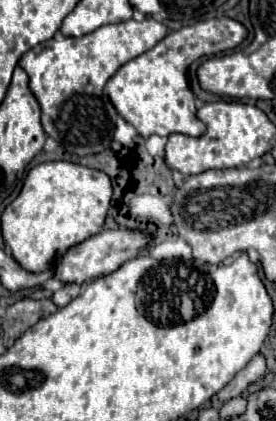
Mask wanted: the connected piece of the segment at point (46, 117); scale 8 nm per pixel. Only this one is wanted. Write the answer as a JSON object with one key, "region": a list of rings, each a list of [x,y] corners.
{"region":[[[149,16],[143,22],[127,20],[127,22],[119,22],[119,24],[107,24],[107,26],[101,26],[95,32],[85,34],[81,38],[66,37],[61,34],[61,31],[58,31],[51,40],[43,42],[43,44],[31,48],[27,54],[23,54],[23,58],[19,60],[19,66],[29,76],[29,88],[41,106],[41,122],[43,122],[47,136],[51,136],[67,152],[77,154],[77,156],[89,156],[89,154],[103,152],[111,144],[115,120],[117,120],[117,112],[113,108],[113,114],[109,114],[109,130],[107,130],[107,104],[105,104],[105,94],[103,94],[105,82],[123,64],[127,64],[129,60],[137,58],[143,52],[151,50],[159,40],[165,38],[165,34],[167,34],[167,26]]]}

